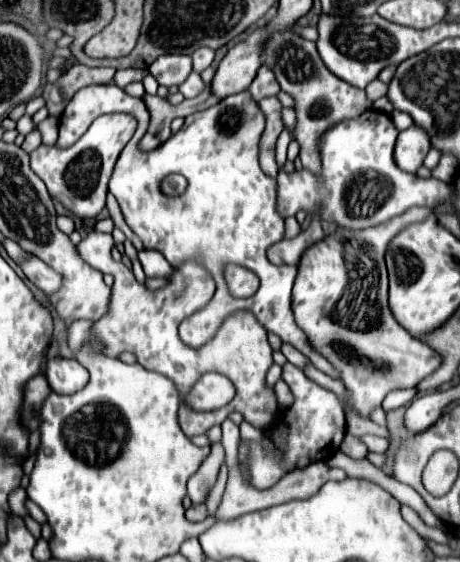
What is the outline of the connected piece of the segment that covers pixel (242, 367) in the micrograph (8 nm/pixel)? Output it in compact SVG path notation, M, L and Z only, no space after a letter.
M91 231L77 245L77 251L91 267L109 273L115 279L111 289L111 309L93 327L93 335L99 337L105 345L101 353L107 357L117 357L123 351L133 353L145 369L151 369L171 379L179 389L181 397L187 395L187 391L191 391L197 379L205 373L213 371L231 379L237 393L233 401L225 407L219 407L215 411L191 411L189 407L181 407L179 425L187 437L203 435L213 425L221 425L223 419L233 411L239 411L247 423L265 431L277 417L277 399L273 387L267 387L265 382L267 369L273 365L273 349L269 345L268 333L263 329L263 325L251 319L251 311L235 311L225 319L215 337L207 341L203 347L193 349L185 345L177 333L183 315L193 315L195 311L203 309L215 293L215 281L211 279L207 269L197 263L183 263L175 267L171 277L167 277L167 287L151 291L135 279L131 268L111 259L111 247L113 237L97 231Z

